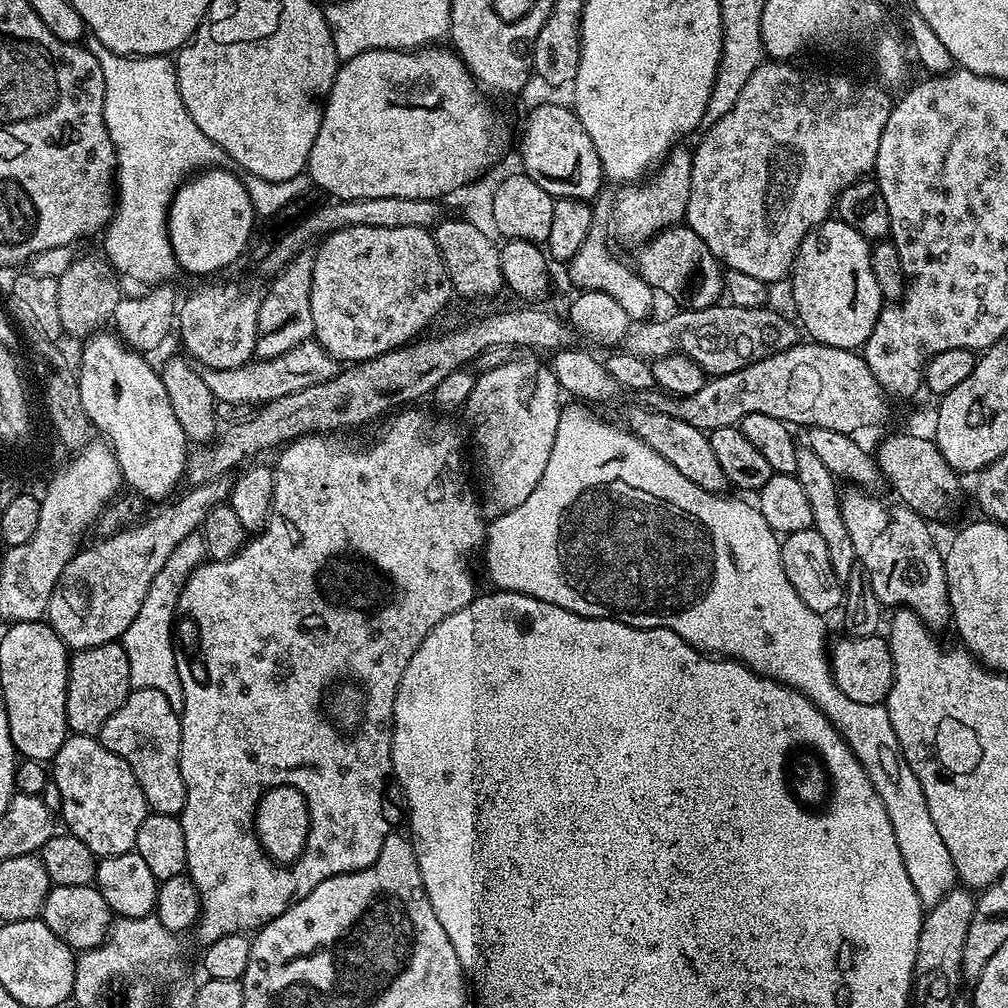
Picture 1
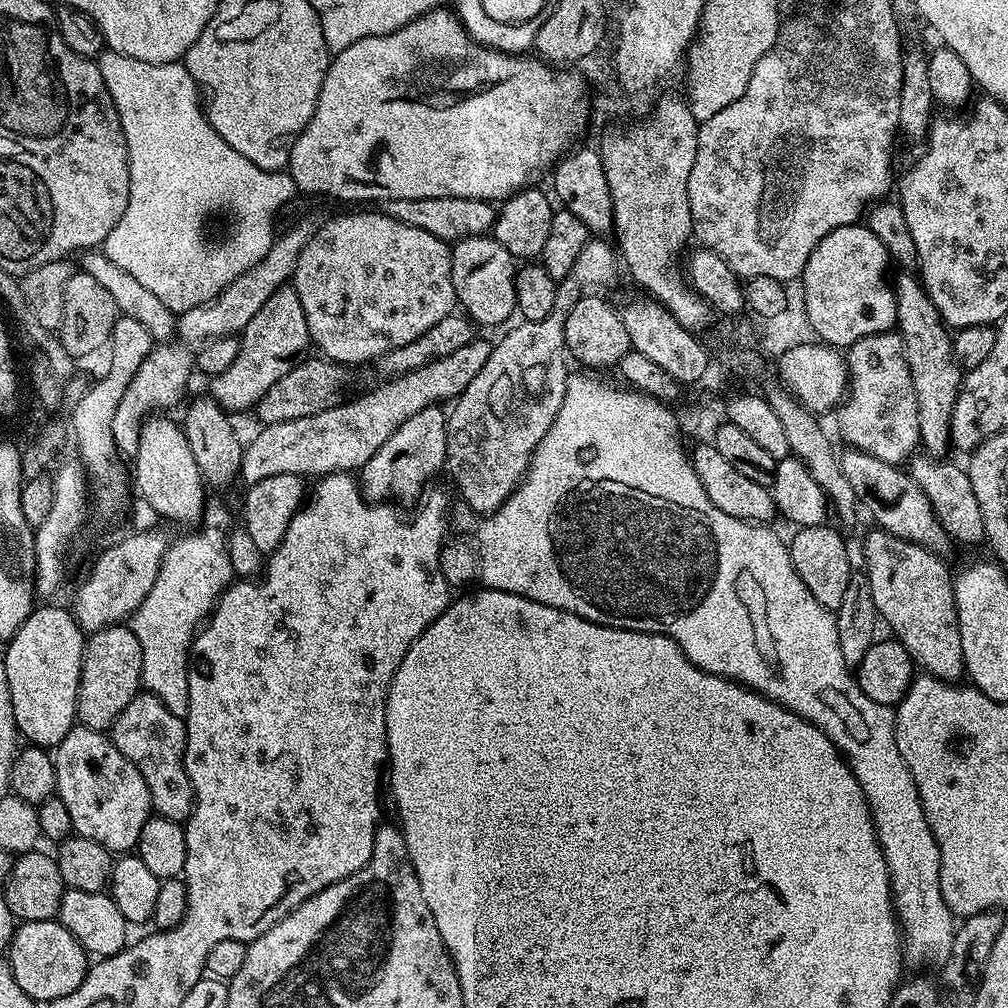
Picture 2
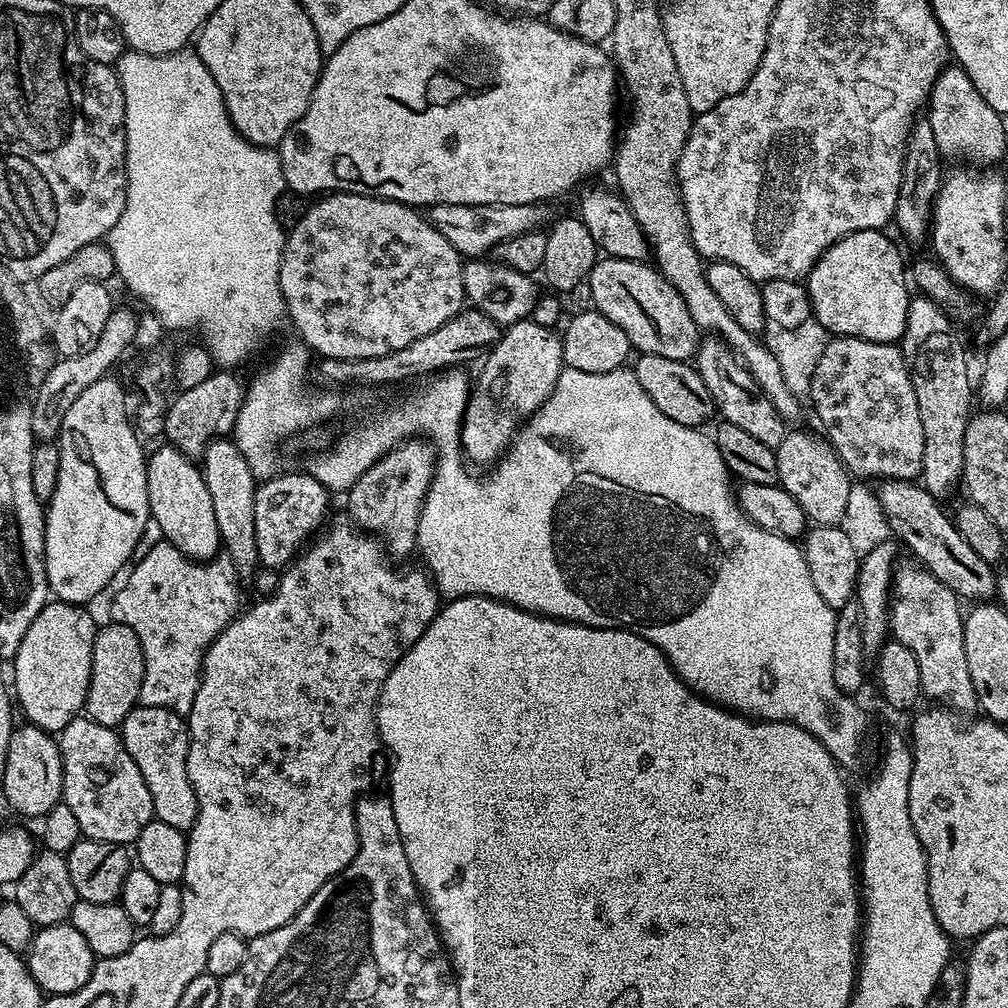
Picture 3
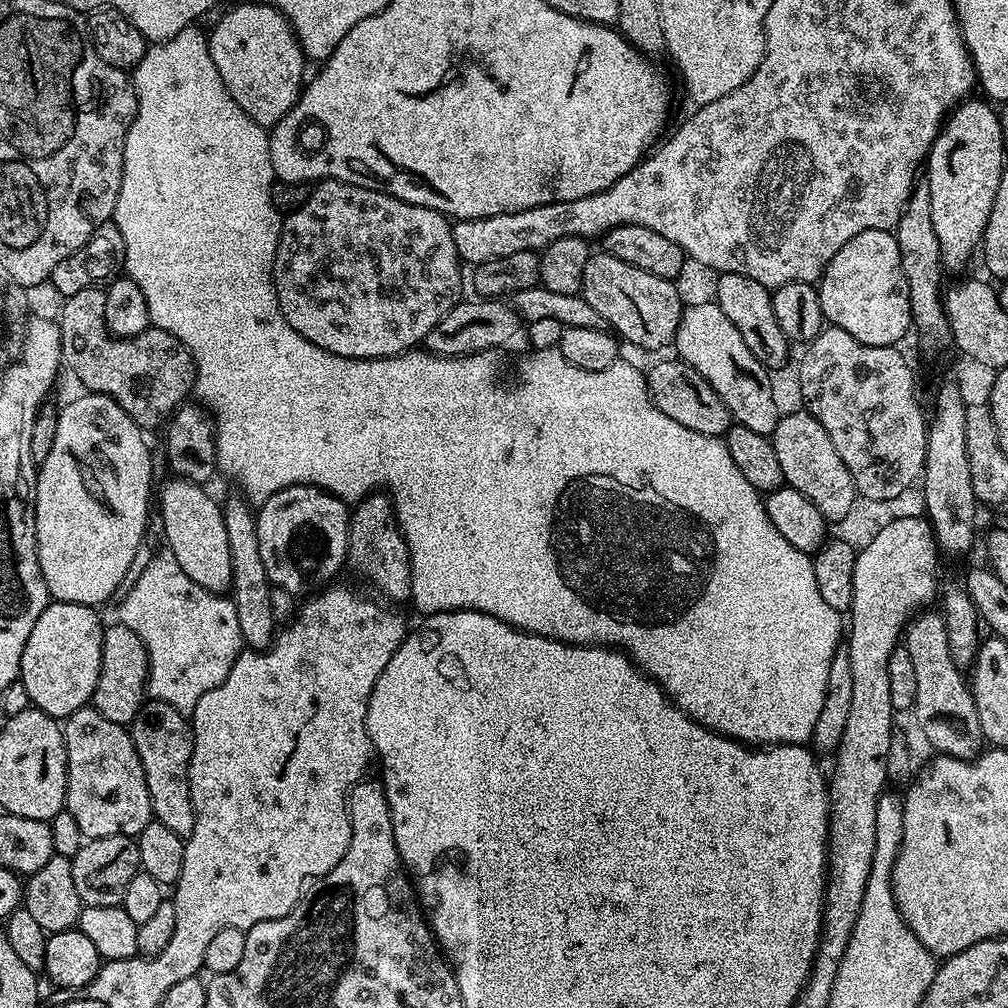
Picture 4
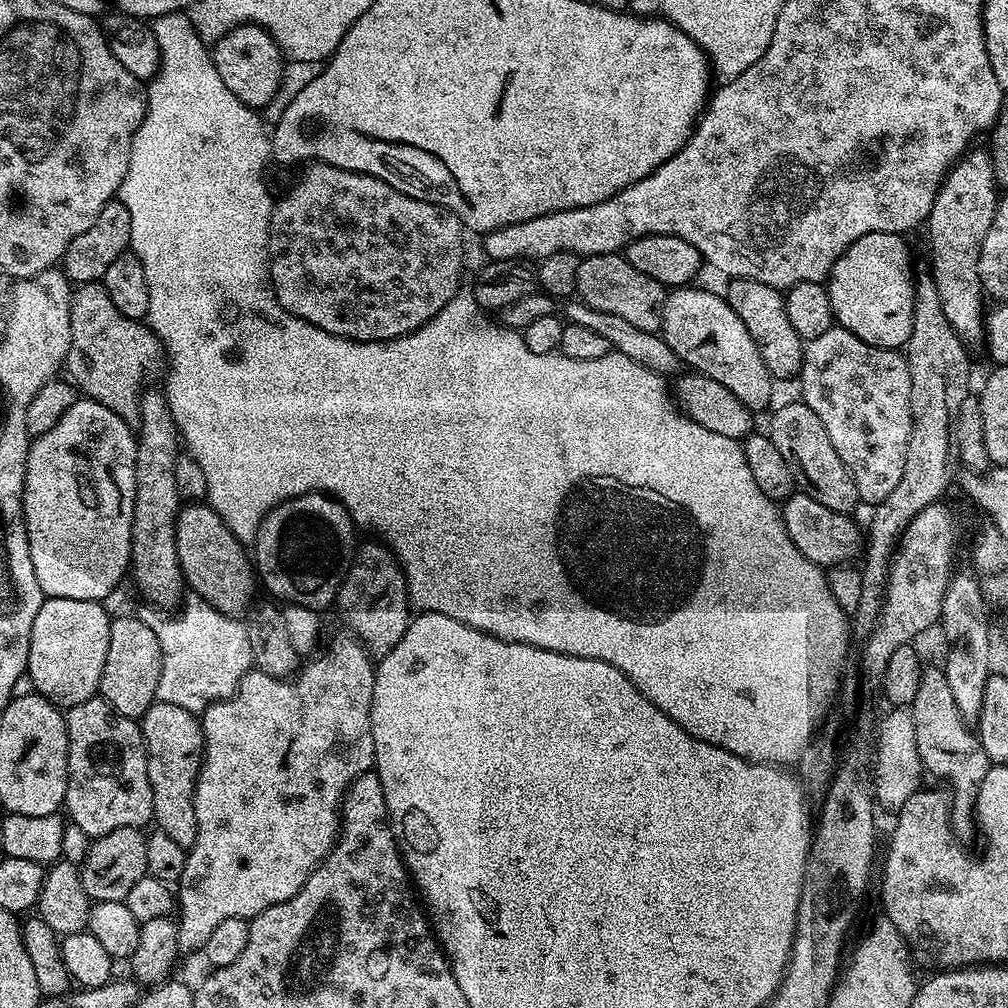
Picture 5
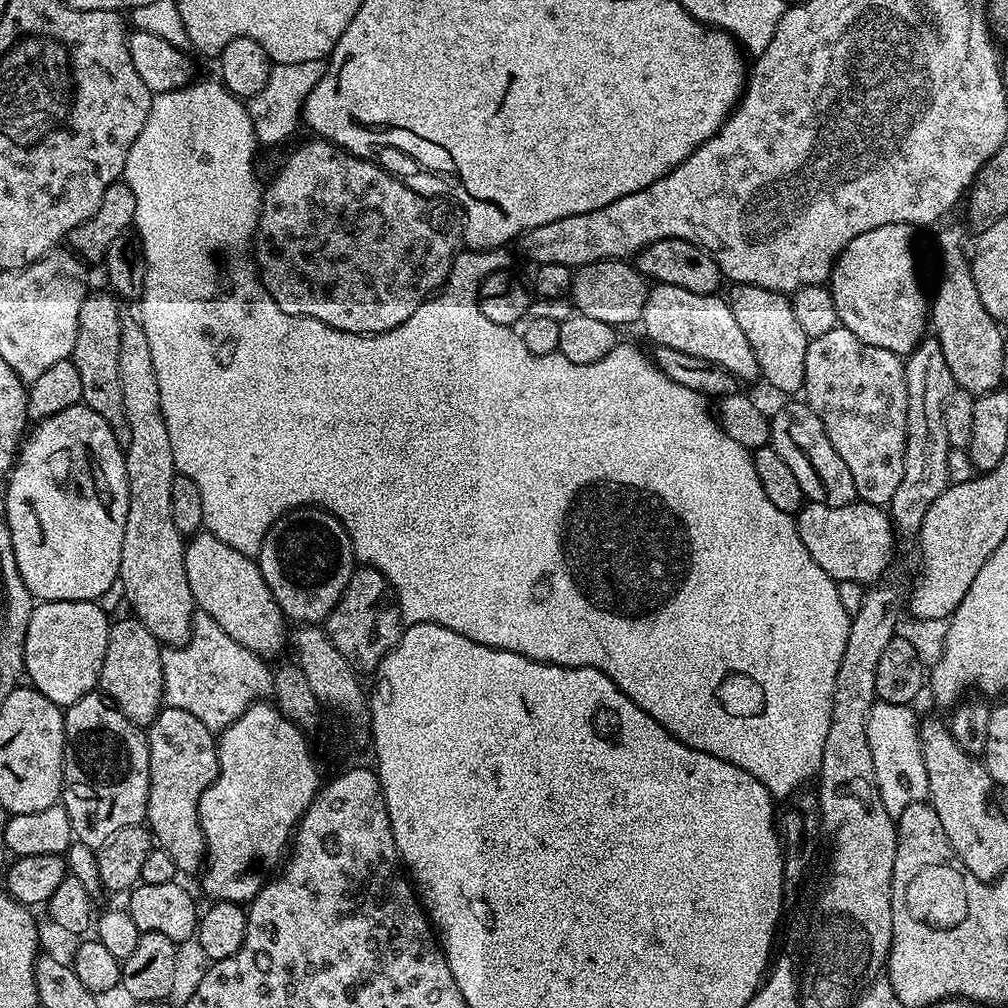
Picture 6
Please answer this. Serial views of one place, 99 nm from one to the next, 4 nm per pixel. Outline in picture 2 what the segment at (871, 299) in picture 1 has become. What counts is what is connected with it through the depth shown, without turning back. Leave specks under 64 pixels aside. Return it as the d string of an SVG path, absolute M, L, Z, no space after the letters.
M860 222L830 230L830 234L814 246L804 267L802 281L810 325L823 343L844 350L862 338L896 328L896 293L890 283L890 272L888 276L888 264L890 257L886 246L882 246L875 234Z

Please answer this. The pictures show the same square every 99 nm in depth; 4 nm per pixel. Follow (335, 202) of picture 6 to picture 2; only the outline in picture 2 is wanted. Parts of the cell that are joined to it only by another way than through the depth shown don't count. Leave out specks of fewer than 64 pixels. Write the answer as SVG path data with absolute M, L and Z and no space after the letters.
M376 210L376 212L344 212L341 216L336 216L333 220L328 220L324 225L320 224L319 227L315 229L312 233L312 237L309 238L309 241L306 242L305 248L301 250L301 253L298 254L297 266L293 271L291 276L291 287L296 289L298 294L298 300L302 302L302 310L306 313L306 326L310 330L312 335L312 344L315 347L320 347L325 357L330 360L336 361L337 364L343 364L345 366L357 366L356 364L364 364L369 360L369 362L375 362L380 359L381 356L384 356L390 350L394 350L398 346L406 346L406 342L414 342L414 338L418 338L422 334L426 334L426 330L430 330L430 326L434 326L438 322L442 322L442 318L453 315L454 309L457 307L457 298L455 294L454 282L451 278L451 260L452 260L452 249L450 247L449 241L439 240L437 237L434 237L433 234L428 234L426 230L419 229L418 226L410 226L404 222L396 221L394 218L387 216L383 210Z

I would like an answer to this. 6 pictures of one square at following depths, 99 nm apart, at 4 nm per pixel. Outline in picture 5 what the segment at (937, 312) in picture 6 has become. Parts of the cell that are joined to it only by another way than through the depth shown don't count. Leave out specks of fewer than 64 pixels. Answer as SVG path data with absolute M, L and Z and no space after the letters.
M975 148L965 152L945 172L926 221L928 244L932 247L930 271L934 286L938 286L938 298L942 298L942 310L946 310L950 326L965 342L980 342L984 338L986 293L978 274L978 258L982 254L982 242L994 222L998 203L992 157L985 149L983 152Z

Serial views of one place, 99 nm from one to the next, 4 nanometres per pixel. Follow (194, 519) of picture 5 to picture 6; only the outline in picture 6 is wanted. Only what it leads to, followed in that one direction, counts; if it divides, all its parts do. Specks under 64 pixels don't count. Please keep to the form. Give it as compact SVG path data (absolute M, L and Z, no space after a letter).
M201 530L187 541L184 561L186 582L190 582L190 594L199 611L210 614L238 646L246 646L256 656L271 658L283 650L290 628L288 632L284 611L270 594L270 586L266 586L266 578L262 578L260 565L253 557L238 554L222 538Z

